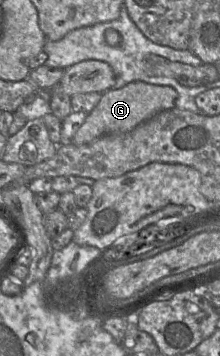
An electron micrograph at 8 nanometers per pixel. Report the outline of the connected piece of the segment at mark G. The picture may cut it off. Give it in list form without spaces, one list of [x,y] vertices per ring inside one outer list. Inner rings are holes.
[[[143,81],[128,83],[120,89],[109,89],[102,93],[99,103],[87,115],[70,142],[79,146],[104,135],[129,132],[157,113],[176,107],[177,97],[177,91],[171,86],[160,86]]]

